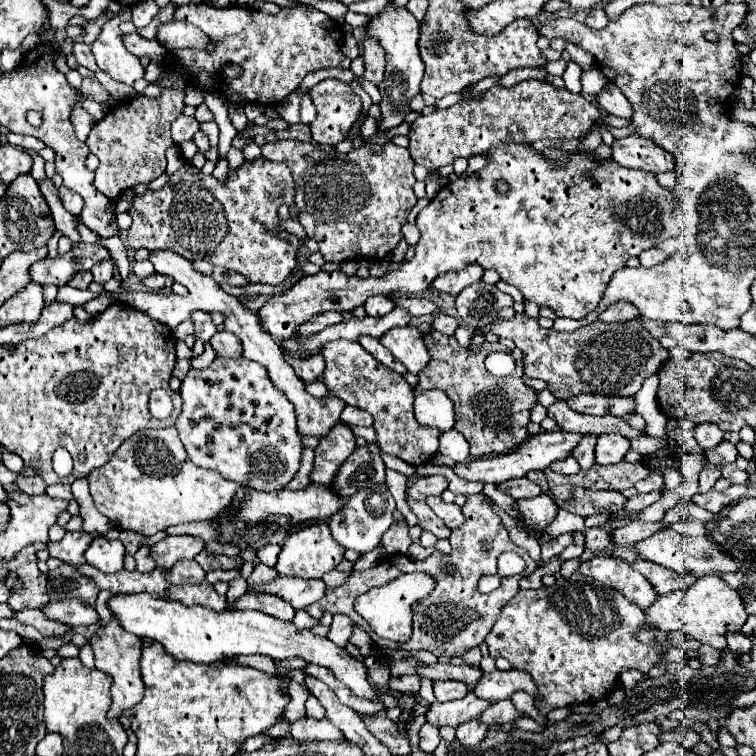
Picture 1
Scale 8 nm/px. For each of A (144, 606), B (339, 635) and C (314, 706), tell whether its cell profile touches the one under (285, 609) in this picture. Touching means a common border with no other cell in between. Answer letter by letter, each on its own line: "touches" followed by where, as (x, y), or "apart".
A: touches (263, 613)
B: apart
C: apart

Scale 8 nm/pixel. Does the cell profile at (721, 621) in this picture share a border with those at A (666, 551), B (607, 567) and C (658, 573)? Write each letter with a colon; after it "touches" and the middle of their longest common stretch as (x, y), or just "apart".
A: touches (711, 574)
B: touches (652, 603)
C: touches (672, 591)

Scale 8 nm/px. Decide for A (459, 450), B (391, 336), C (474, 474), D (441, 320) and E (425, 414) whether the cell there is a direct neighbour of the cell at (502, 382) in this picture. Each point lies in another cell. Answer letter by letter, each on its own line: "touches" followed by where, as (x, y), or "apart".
A: touches (465, 439)
B: touches (429, 353)
C: touches (501, 453)
D: touches (442, 333)
E: touches (448, 396)

